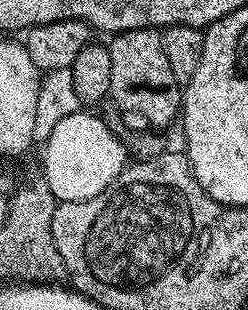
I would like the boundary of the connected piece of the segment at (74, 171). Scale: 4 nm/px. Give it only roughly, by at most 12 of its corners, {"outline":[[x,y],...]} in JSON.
{"outline":[[98,114],[61,118],[44,143],[58,202],[96,198],[128,166]]}

